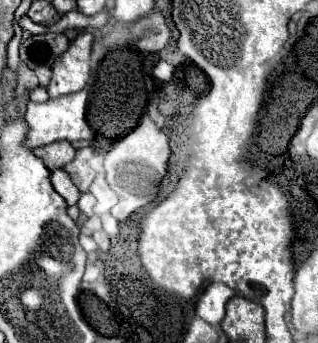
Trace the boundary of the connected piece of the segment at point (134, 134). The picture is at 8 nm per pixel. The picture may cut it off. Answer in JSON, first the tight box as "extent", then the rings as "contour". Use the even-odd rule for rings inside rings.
{"extent":[104,114,170,220],"contour":[[[148,114],[140,118],[138,126],[130,134],[126,134],[122,140],[118,140],[112,146],[112,150],[106,154],[104,170],[110,188],[120,198],[120,202],[112,208],[112,216],[116,220],[126,220],[132,212],[146,206],[158,196],[158,182],[168,172],[168,158],[170,158],[168,136],[150,120]]]}

